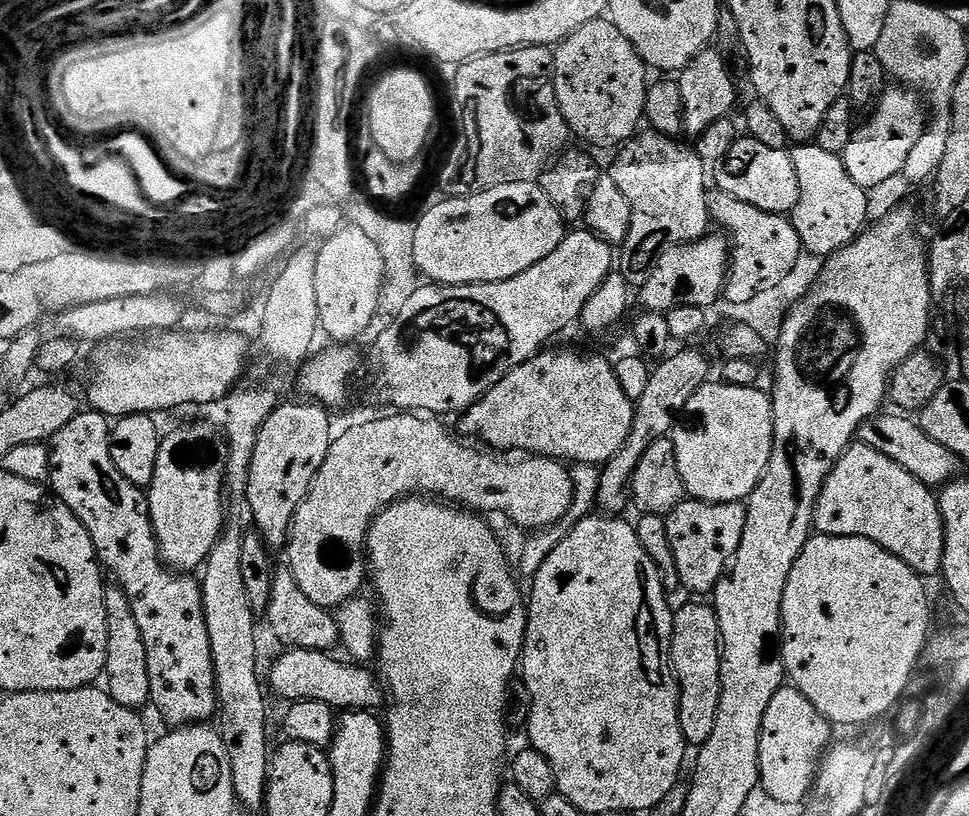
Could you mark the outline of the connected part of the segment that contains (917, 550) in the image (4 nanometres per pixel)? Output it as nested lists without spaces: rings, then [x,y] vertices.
[[[853,447],[845,452],[844,457],[836,464],[836,469],[828,476],[824,484],[824,493],[816,503],[815,531],[829,538],[851,538],[869,540],[882,550],[894,554],[906,566],[910,566],[921,576],[929,578],[944,567],[944,523],[940,505],[933,489],[920,484],[897,468],[895,464],[876,453],[875,447]]]

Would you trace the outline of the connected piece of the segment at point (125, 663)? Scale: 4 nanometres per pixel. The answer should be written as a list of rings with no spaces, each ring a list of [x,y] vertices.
[[[109,587],[104,593],[106,598],[106,666],[103,679],[108,680],[106,691],[118,706],[144,710],[149,707],[150,670],[146,666],[146,642],[142,642],[142,632],[138,630],[138,622],[134,622],[133,611],[123,591],[117,587]]]

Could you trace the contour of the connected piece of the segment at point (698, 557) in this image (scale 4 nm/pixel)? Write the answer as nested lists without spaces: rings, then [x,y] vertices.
[[[681,503],[666,520],[678,580],[692,592],[715,593],[716,584],[736,559],[745,526],[746,511],[743,507],[734,504]]]

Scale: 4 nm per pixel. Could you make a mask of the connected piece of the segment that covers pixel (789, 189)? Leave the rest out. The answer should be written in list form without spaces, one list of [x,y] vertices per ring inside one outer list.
[[[745,135],[737,138],[730,152],[715,165],[716,184],[721,193],[746,206],[754,206],[754,210],[765,212],[771,216],[787,217],[798,206],[800,187],[798,176],[794,174],[791,155],[785,150],[774,150],[753,136]]]

